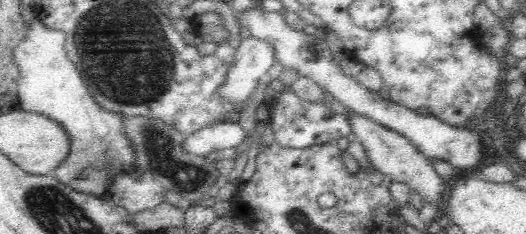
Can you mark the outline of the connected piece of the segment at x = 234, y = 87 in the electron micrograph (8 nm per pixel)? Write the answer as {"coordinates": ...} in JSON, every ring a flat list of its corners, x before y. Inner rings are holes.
{"coordinates":[[249,36,241,39,227,73,226,81,218,93,232,104,250,98,257,82,276,64,273,47,262,38]]}

